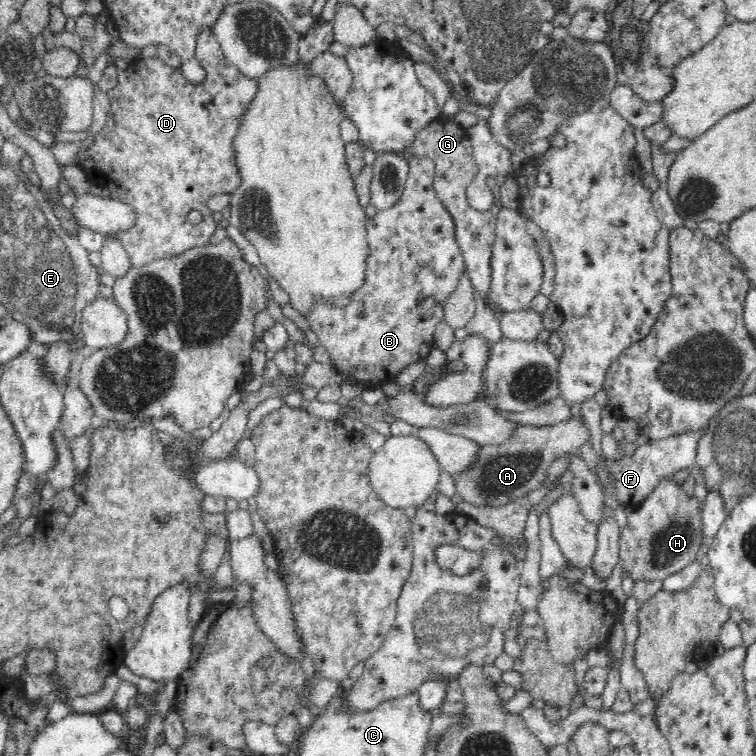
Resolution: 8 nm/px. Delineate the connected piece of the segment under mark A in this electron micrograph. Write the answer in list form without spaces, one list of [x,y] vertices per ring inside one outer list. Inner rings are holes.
[[[572,416],[552,426],[537,427],[520,423],[504,444],[480,445],[474,464],[464,472],[452,476],[455,492],[464,502],[478,507],[497,507],[522,498],[542,485],[547,477],[546,470],[553,460],[568,453],[578,454],[580,446],[589,440],[590,430],[578,417]]]

